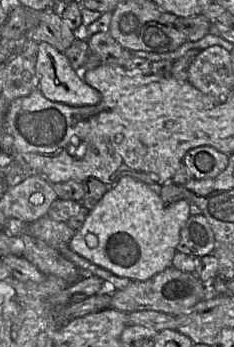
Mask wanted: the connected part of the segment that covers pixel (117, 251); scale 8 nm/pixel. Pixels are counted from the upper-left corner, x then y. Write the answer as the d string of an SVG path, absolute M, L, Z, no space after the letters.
M124 176L108 187L68 245L73 252L118 277L145 281L172 265L181 229L190 216L188 200L166 203L150 185Z

